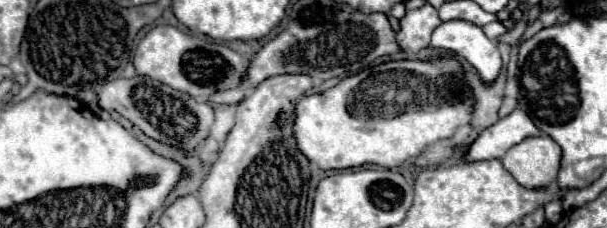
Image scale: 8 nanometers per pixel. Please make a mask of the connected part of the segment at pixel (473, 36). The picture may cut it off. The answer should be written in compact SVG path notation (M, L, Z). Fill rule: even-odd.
M442 23L434 31L430 47L446 49L464 57L478 71L484 85L492 85L502 69L502 57L496 41L488 39L480 27L474 27L474 23Z

